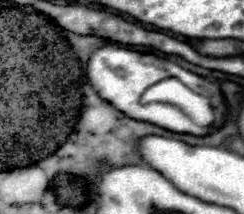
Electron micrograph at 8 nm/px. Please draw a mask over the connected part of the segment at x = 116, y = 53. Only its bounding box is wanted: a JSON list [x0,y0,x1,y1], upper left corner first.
[86,42,226,136]

